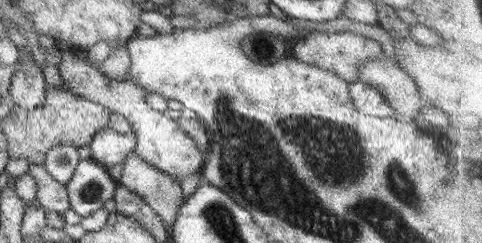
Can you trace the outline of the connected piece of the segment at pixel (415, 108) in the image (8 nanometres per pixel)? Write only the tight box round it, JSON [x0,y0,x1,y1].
[358,57,427,118]

